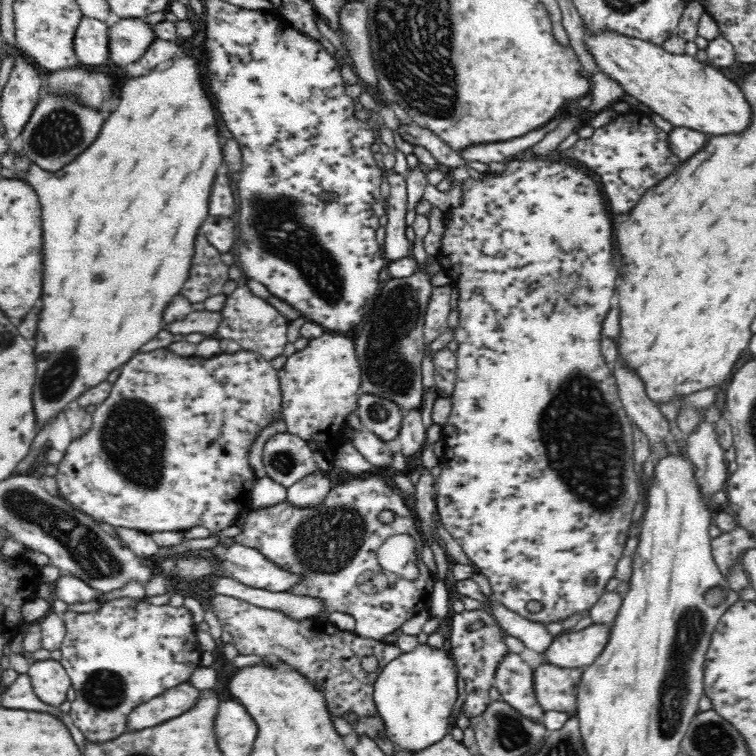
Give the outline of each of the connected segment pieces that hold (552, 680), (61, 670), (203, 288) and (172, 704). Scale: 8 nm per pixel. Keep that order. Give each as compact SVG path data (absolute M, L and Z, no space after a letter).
M534 662L534 690L540 706L546 711L575 714L578 685L584 668L558 668Z
M56 660L36 661L29 666L34 694L44 703L58 707L66 701L66 693L70 690L71 680L65 668Z
M203 233L195 240L189 277L179 292L191 303L204 302L210 296L222 294L224 284L229 280L229 266L220 259L221 252L206 240Z
M188 682L168 689L160 696L137 706L126 720L126 733L150 728L184 714L200 698L201 691Z

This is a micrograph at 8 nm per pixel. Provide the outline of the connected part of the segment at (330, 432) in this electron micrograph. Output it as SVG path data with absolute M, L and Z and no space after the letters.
M325 332L320 338L309 340L308 346L290 356L286 366L278 371L287 432L316 444L315 450L324 456L334 454L334 448L347 441L344 426L348 426L349 415L357 414L361 376L352 337Z

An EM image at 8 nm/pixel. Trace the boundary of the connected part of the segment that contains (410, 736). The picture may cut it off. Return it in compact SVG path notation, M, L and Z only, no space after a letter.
M427 643L403 652L378 674L373 697L385 724L388 747L410 752L424 750L450 734L452 708L458 700L459 668L451 649L433 648Z

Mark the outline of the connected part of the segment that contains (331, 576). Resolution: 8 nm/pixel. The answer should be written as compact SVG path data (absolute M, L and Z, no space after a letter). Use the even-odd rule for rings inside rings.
M378 473L354 476L334 482L326 500L317 507L300 509L286 500L273 507L250 510L244 521L244 530L235 539L242 546L259 550L280 568L299 574L303 578L303 583L296 585L291 590L292 594L314 596L325 600L327 610L331 610L332 613L351 614L356 619L354 632L360 637L381 640L382 637L402 627L402 624L410 620L412 616L424 610L430 612L430 598L434 590L433 573L422 562L422 546L424 546L425 538L419 531L417 516L412 505L405 501L402 500L393 482ZM383 510L390 510L394 513L392 522L382 522L378 518ZM395 534L406 534L414 538L416 554L419 556L415 578L408 579L381 568L377 559L377 550L387 538Z

